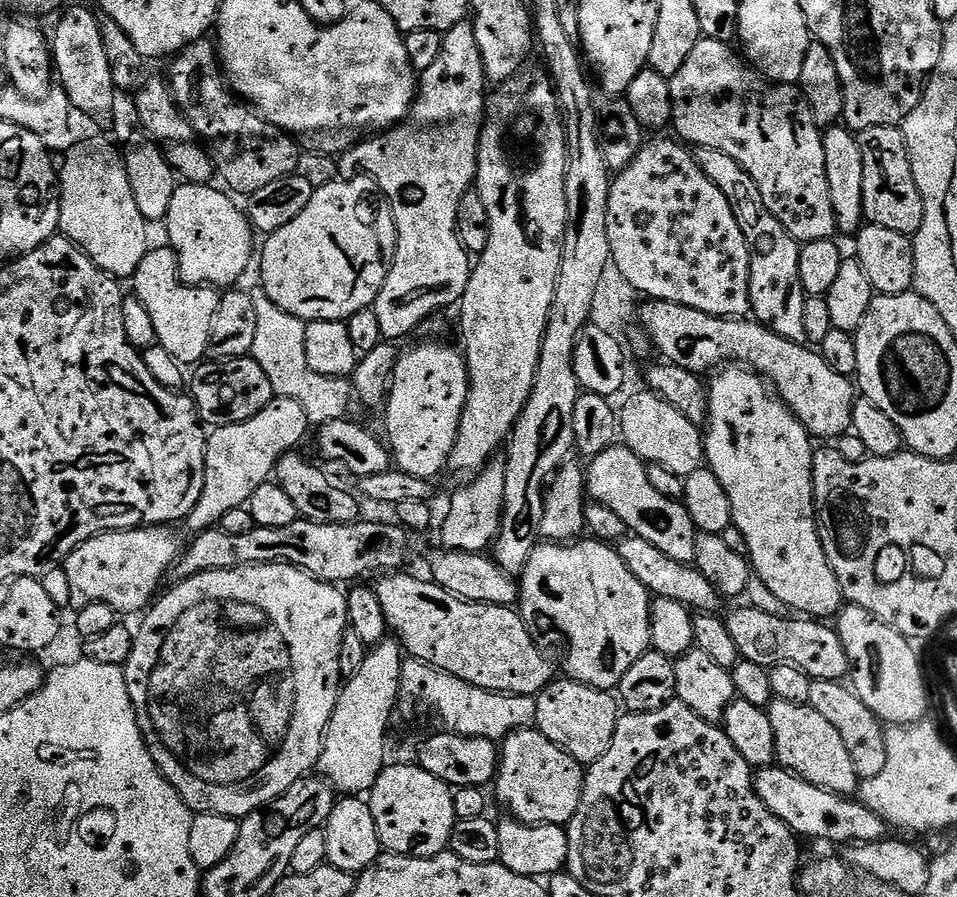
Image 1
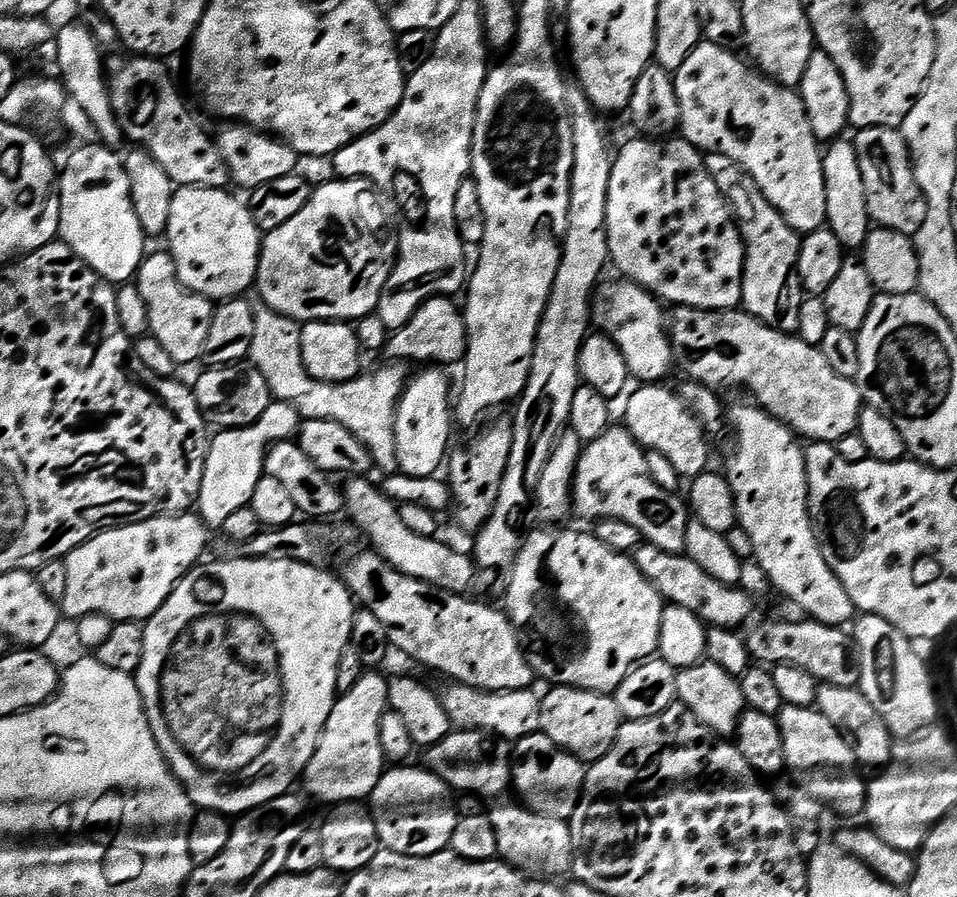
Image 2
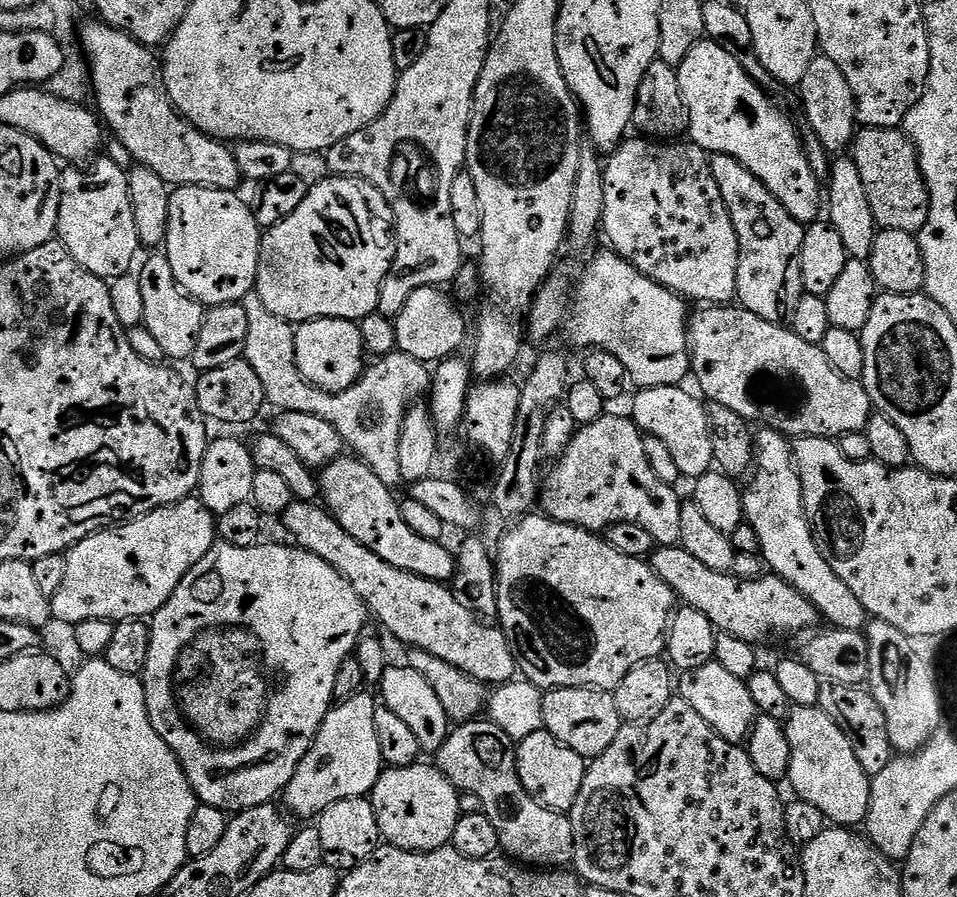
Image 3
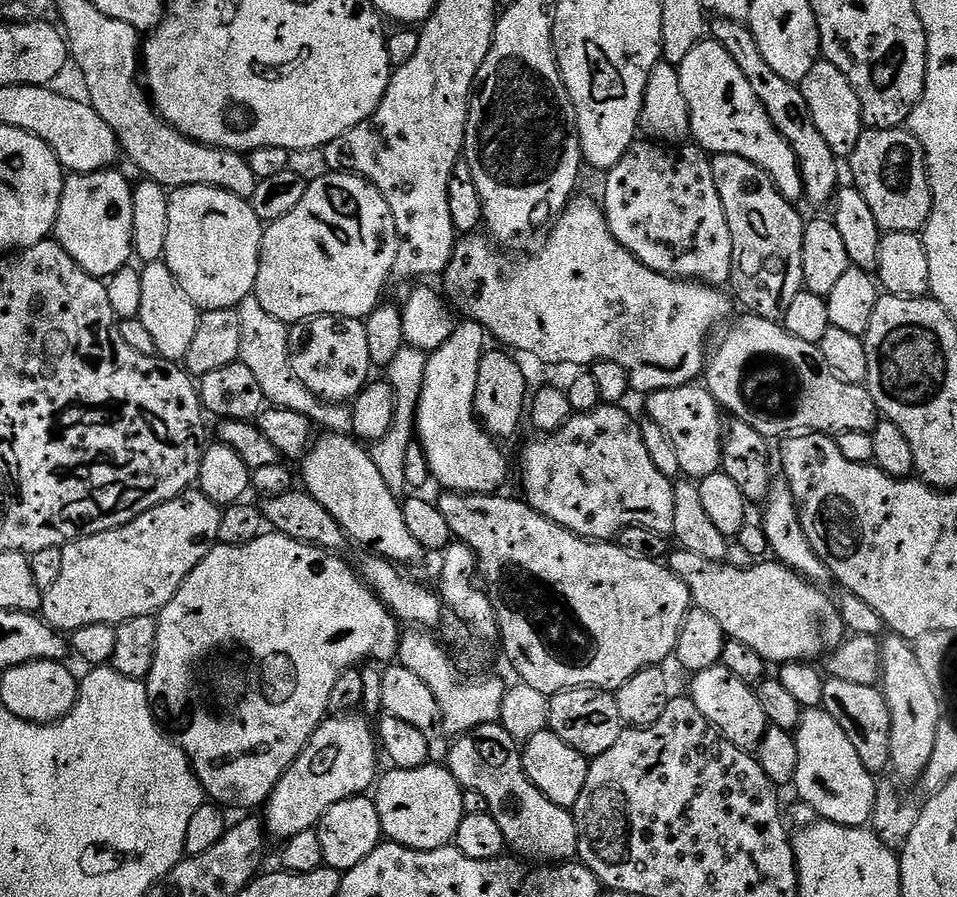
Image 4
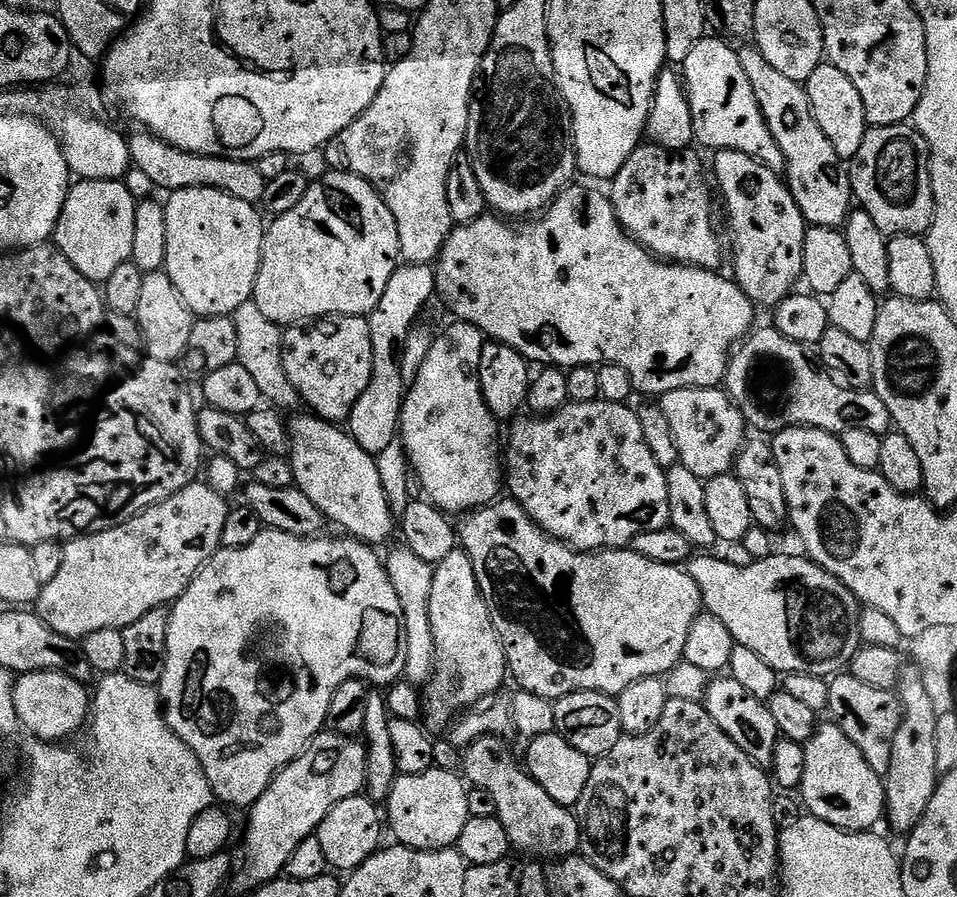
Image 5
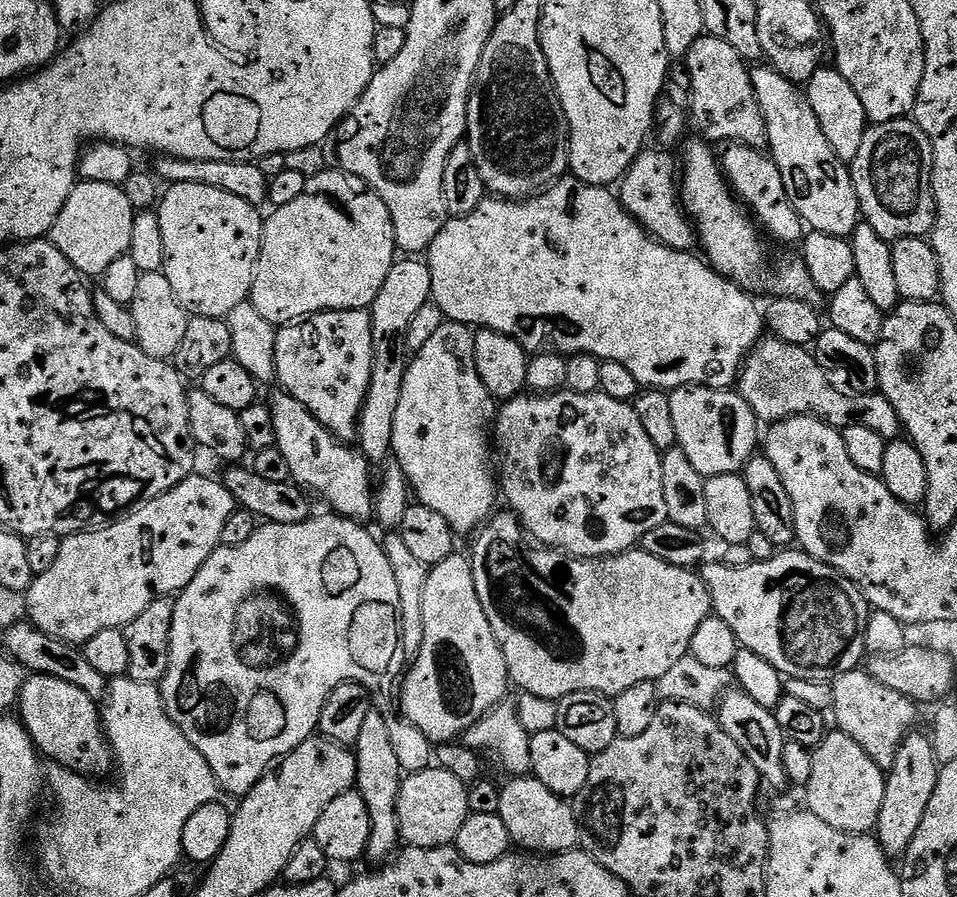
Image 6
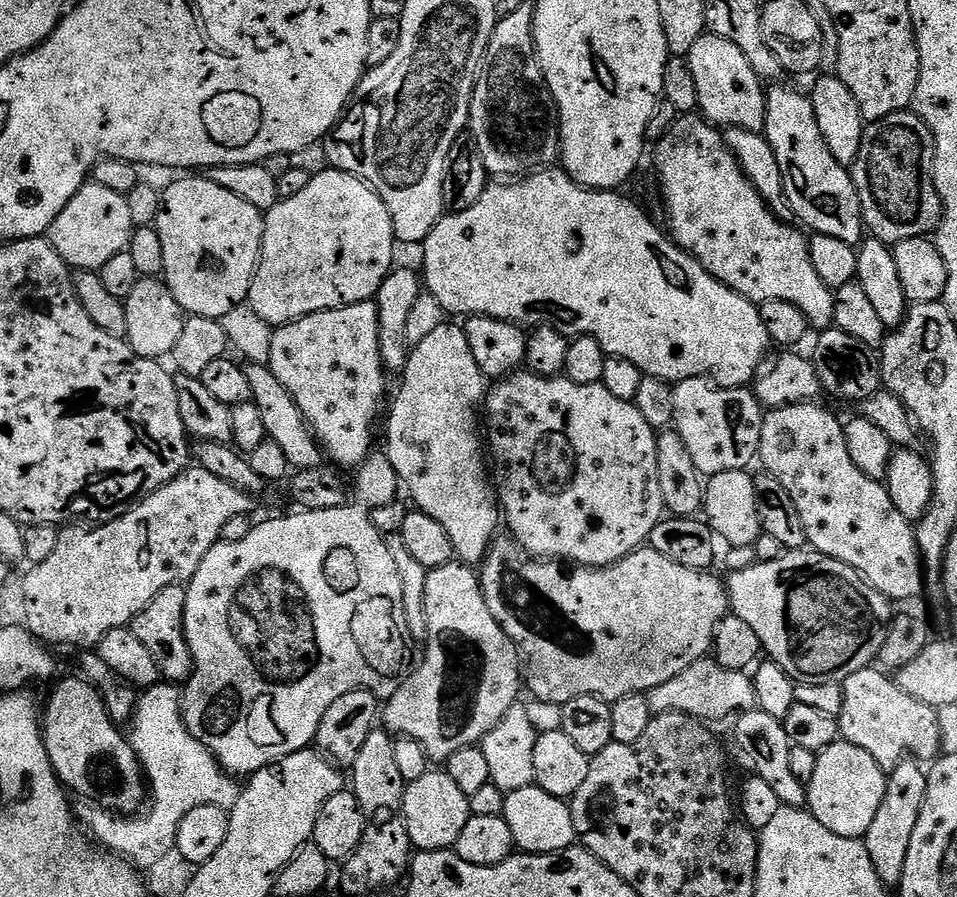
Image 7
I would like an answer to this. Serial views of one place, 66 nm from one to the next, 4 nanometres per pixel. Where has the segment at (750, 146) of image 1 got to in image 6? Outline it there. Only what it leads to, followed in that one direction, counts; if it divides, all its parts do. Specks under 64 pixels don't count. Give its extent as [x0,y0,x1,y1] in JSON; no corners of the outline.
[686,34,768,150]

